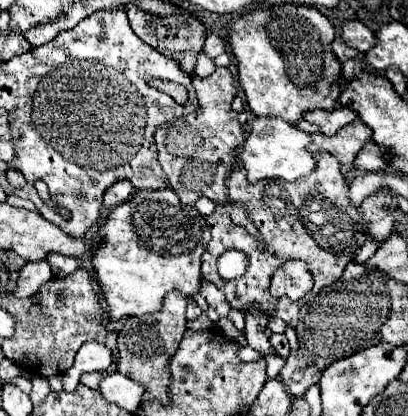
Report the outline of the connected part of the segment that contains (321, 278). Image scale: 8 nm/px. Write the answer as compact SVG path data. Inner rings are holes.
M319 153L319 157L315 157L315 171L311 175L301 177L293 183L267 179L259 181L257 185L245 181L243 167L235 167L225 179L225 185L229 189L227 203L217 203L215 211L205 217L213 239L203 253L203 279L215 283L225 293L233 309L239 311L259 309L267 317L281 317L287 325L295 327L299 319L299 309L301 305L305 305L305 299L301 301L275 299L269 293L269 283L275 269L291 259L305 261L315 283L311 293L317 293L319 289L335 283L343 275L345 265L353 261L353 253L369 239L367 227L361 219L361 211L349 203L347 181L341 173L341 165L329 153ZM235 201L241 201L247 207L261 235L259 239L249 235L243 227L235 225L229 219L229 209L233 207ZM259 241L265 243L267 247L261 249ZM227 249L239 249L247 255L249 263L243 277L231 281L219 277L217 259Z

